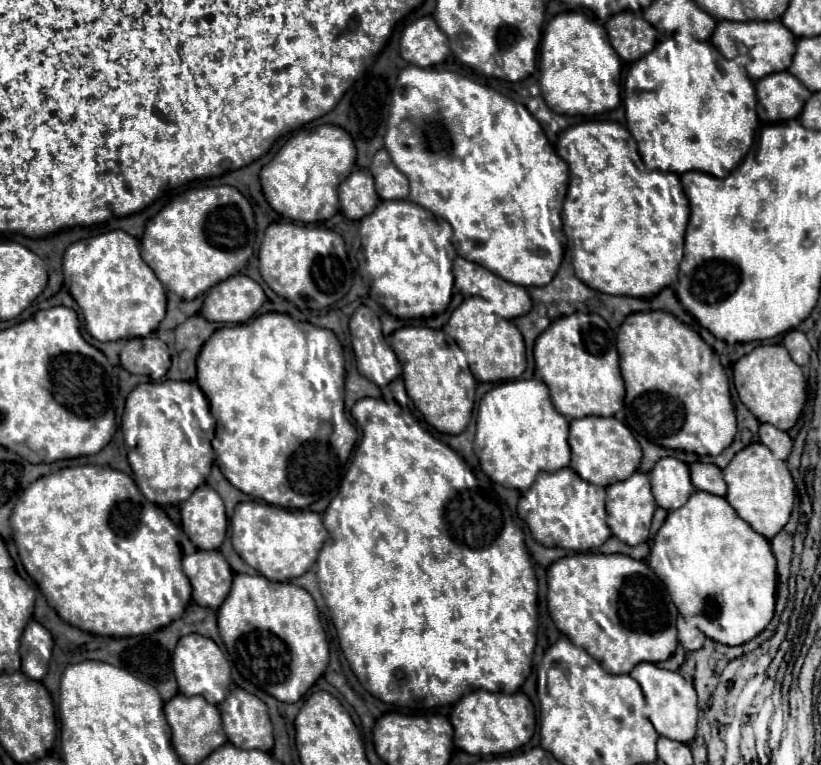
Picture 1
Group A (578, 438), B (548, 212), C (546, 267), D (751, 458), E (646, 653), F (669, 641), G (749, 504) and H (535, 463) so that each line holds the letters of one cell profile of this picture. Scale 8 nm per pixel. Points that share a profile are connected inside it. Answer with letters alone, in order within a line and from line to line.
A
B C
D G
E F
H

